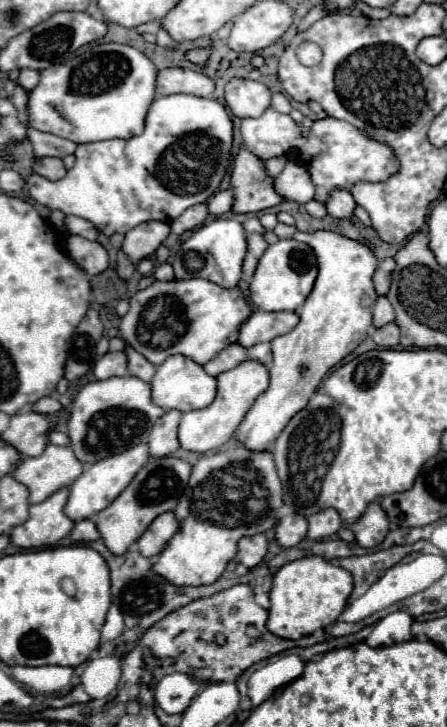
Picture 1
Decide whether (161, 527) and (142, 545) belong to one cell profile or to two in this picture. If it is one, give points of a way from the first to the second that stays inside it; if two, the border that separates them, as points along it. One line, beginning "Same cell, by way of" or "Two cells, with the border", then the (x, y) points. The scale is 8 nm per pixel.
Same cell, by way of (155, 541)

